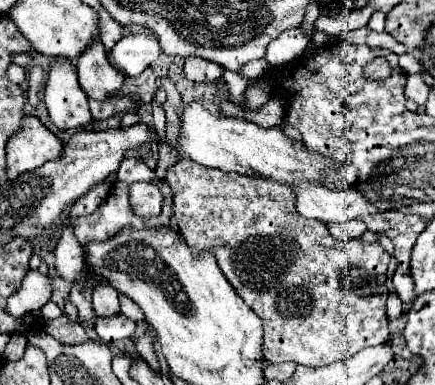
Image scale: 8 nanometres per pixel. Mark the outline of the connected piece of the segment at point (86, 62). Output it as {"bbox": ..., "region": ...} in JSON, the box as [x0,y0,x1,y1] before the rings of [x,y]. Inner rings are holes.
{"bbox":[78,43,124,101],"region":[[[92,43],[80,57],[78,57],[78,79],[82,89],[90,99],[104,101],[120,91],[124,77],[108,63],[104,45]]]}

